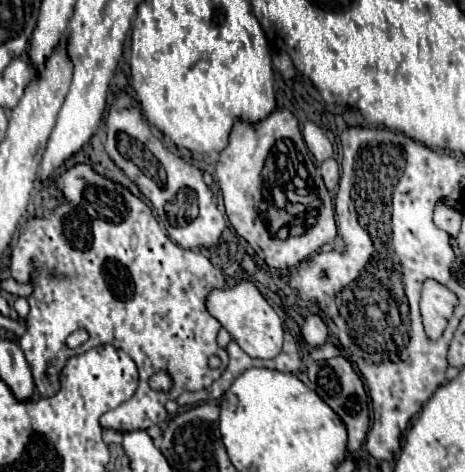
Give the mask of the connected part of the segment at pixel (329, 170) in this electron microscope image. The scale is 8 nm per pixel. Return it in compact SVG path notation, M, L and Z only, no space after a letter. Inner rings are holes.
M334 158L324 160L322 166L320 166L320 172L322 172L322 180L324 180L326 188L328 188L330 192L334 192L336 186L338 186L338 178L340 178L340 172L338 172L338 164L336 164L336 160L334 160Z

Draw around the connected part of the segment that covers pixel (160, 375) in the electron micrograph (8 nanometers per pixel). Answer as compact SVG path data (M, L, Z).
M156 372L156 374L150 378L150 388L154 388L154 390L168 392L168 390L170 390L170 384L174 384L174 382L170 380L170 376L166 376L166 372Z

